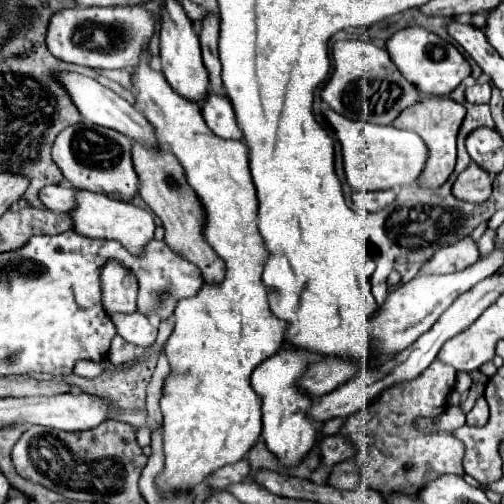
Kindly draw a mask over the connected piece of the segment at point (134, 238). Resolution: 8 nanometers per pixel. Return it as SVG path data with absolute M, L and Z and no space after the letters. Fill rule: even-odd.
M77 192L77 208L71 212L71 218L75 222L75 232L89 236L89 238L107 238L121 242L133 256L141 256L145 252L145 244L153 240L155 232L155 218L151 212L137 208L127 202L113 200L105 194L93 194L93 192Z

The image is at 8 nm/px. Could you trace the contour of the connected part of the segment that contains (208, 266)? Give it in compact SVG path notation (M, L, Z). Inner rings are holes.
M133 142L133 164L141 180L139 194L145 200L145 204L161 218L165 228L165 242L169 244L169 248L173 248L177 256L195 264L203 274L203 282L221 282L225 270L223 260L213 252L213 248L203 236L205 208L201 200L197 200L197 194L189 188L179 160L169 150L147 150L141 144Z

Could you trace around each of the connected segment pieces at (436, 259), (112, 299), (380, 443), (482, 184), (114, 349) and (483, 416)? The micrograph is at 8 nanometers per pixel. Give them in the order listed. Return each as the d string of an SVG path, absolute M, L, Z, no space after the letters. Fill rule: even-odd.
M463 238L457 244L445 246L437 250L419 270L421 276L431 276L431 274L451 274L461 268L467 268L469 264L475 264L479 258L477 244L471 238Z
M109 262L101 272L103 284L103 310L107 316L133 314L137 300L137 280L121 264Z
M433 360L421 376L393 384L387 388L367 410L349 416L339 434L349 436L347 440L357 448L357 460L363 470L363 484L371 490L377 490L383 496L407 494L417 500L421 486L439 478L441 474L463 476L463 454L465 446L461 440L453 436L453 432L429 432L423 434L415 428L415 420L419 418L435 418L447 408L447 396L455 388L455 368L443 364L441 360Z
M469 164L455 180L453 184L453 194L459 200L465 202L483 202L489 198L491 194L491 184L493 184L493 176L489 172L485 172L481 166L477 164Z
M117 334L117 336L113 338L113 342L111 342L107 360L109 360L111 364L115 364L115 366L121 366L121 364L133 360L135 354L137 354L137 348L135 348L133 344L127 344L127 342Z
M479 398L473 406L473 410L467 414L469 426L485 426L489 419L489 406L483 398Z

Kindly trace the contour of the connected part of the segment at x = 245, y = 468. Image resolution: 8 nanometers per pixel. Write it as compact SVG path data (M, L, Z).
M243 458L243 460L235 462L235 464L223 466L223 468L217 470L213 476L209 476L207 482L209 482L211 488L225 488L225 486L229 486L229 484L243 482L243 480L247 478L249 470L251 470L251 468L249 468L249 460Z

